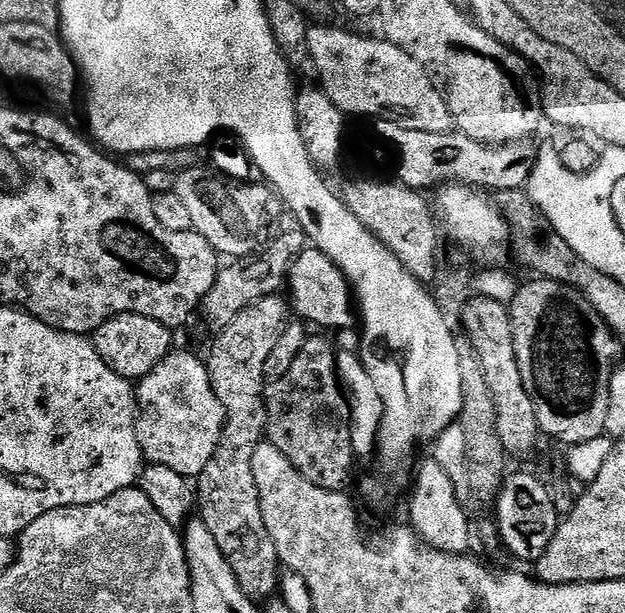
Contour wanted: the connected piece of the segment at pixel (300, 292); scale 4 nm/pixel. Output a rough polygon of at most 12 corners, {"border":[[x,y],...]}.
{"border":[[314,246],[291,263],[293,312],[319,330],[356,327],[351,283]]}

